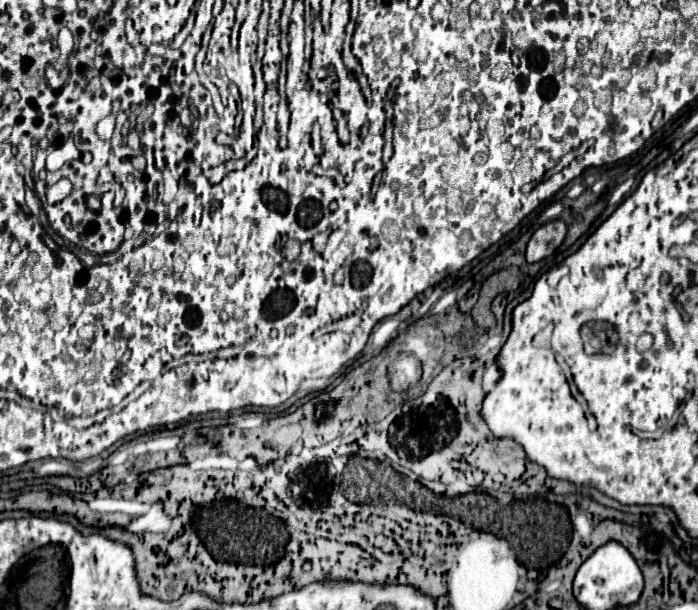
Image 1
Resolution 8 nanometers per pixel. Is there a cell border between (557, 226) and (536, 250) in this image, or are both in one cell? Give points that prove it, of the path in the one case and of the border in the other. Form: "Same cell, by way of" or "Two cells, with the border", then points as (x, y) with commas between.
Same cell, by way of (548, 236)

